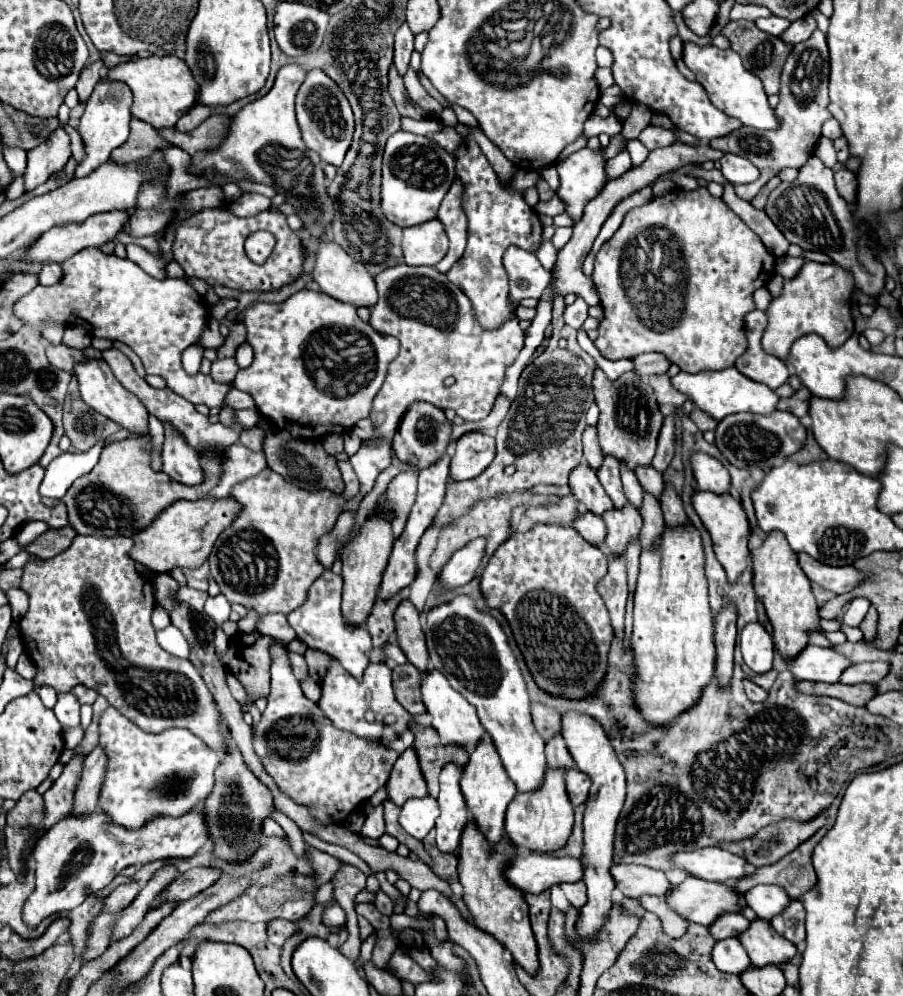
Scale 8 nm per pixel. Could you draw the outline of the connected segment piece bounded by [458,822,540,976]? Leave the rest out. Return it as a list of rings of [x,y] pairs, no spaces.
[[[470,822],[466,826],[466,830],[462,834],[462,842],[460,842],[458,878],[460,878],[460,884],[464,886],[464,902],[470,908],[474,924],[480,930],[488,932],[490,936],[494,936],[504,948],[508,948],[514,962],[518,966],[522,966],[530,976],[534,976],[540,968],[540,962],[538,962],[538,946],[536,946],[536,940],[534,940],[534,934],[530,928],[524,896],[518,894],[518,890],[510,890],[510,886],[506,886],[506,882],[502,882],[502,874],[498,874],[498,870],[502,870],[502,862],[506,862],[506,858],[510,854],[516,854],[516,848],[510,846],[508,838],[504,838],[496,846],[496,850],[490,854],[486,838],[474,826],[474,822]]]

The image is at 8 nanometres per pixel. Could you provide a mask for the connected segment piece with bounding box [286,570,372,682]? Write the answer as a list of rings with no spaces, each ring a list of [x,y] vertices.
[[[326,570],[312,586],[308,600],[294,612],[286,616],[288,624],[294,628],[298,640],[302,640],[306,646],[316,648],[320,652],[330,654],[336,658],[342,668],[352,674],[358,682],[364,676],[364,670],[368,668],[368,654],[372,650],[372,638],[366,634],[364,626],[346,626],[342,612],[340,612],[340,590],[342,590],[342,578],[336,576],[332,570]]]

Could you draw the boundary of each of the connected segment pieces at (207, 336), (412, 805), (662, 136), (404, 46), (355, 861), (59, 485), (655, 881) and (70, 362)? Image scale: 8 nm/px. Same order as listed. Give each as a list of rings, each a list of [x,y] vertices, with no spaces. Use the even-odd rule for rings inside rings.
[[[210,318],[206,324],[208,324],[208,326],[204,328],[198,344],[204,346],[204,348],[218,348],[218,346],[224,342],[224,338],[220,336],[220,330],[218,330],[218,320]]]
[[[410,798],[402,806],[398,822],[410,836],[414,836],[416,840],[424,840],[424,836],[434,828],[438,814],[440,810],[434,798]]]
[[[648,126],[642,130],[642,134],[638,136],[638,140],[648,148],[648,150],[654,150],[654,148],[660,148],[660,146],[670,146],[670,142],[676,142],[676,136],[674,132],[666,130],[666,128],[660,128],[660,126]]]
[[[402,24],[402,28],[396,34],[396,42],[394,42],[394,66],[400,76],[408,72],[412,52],[414,52],[414,36],[410,34],[410,28]]]
[[[302,832],[302,836],[304,836],[304,840],[306,840],[310,846],[314,846],[314,848],[318,848],[318,850],[322,850],[322,852],[326,852],[326,854],[330,854],[330,856],[334,856],[334,858],[346,862],[346,864],[352,864],[352,866],[360,868],[366,876],[374,874],[374,872],[368,868],[368,864],[366,864],[364,860],[360,860],[356,854],[352,854],[350,850],[340,848],[340,846],[334,846],[334,844],[328,844],[328,842],[320,840],[320,838],[314,836],[314,834],[306,834],[306,832]]]
[[[100,440],[86,452],[62,452],[58,458],[54,458],[46,468],[40,494],[60,500],[76,478],[88,474],[96,466],[104,442],[106,440]]]
[[[616,864],[612,874],[616,880],[616,888],[628,898],[640,898],[644,894],[664,896],[672,890],[672,884],[662,870],[634,864]]]
[[[48,344],[48,346],[46,346],[46,352],[48,352],[50,362],[52,362],[56,368],[60,368],[60,370],[72,374],[72,376],[74,376],[74,364],[76,364],[76,362],[86,362],[86,356],[84,356],[80,350],[68,348],[68,346],[64,346],[64,344],[60,344],[60,346],[50,346],[50,344]]]

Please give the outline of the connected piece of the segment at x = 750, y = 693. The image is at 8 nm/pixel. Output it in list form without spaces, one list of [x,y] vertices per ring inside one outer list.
[[[744,680],[744,688],[746,688],[746,696],[752,700],[752,702],[764,702],[766,700],[766,690],[762,690],[760,686],[756,686],[752,680]]]

